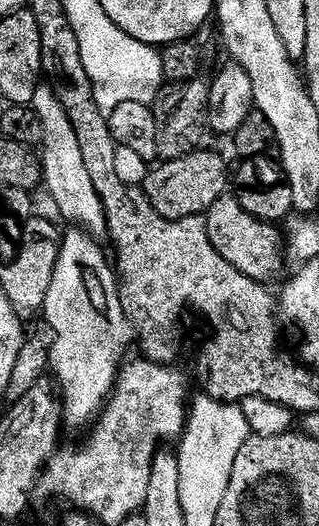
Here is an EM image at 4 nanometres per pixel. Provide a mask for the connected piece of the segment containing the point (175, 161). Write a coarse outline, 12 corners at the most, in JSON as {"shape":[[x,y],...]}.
{"shape":[[199,148],[147,173],[142,189],[162,219],[205,216],[231,171]]}

